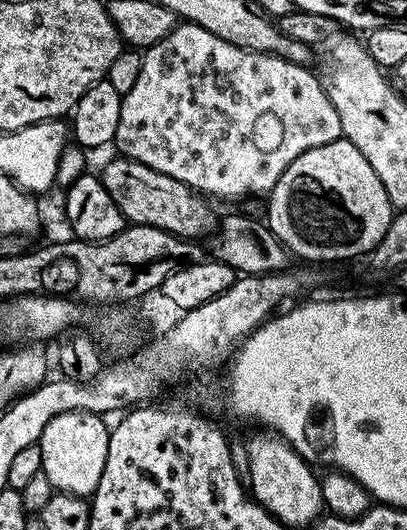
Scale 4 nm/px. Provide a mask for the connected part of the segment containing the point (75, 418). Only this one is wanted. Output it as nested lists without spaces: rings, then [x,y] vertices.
[[[67,413],[46,423],[38,444],[42,451],[42,472],[50,479],[53,490],[86,498],[96,492],[108,454],[110,425],[104,421],[107,420],[99,413]]]

